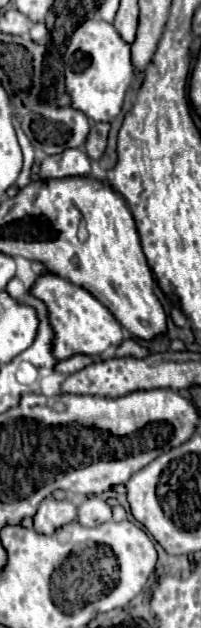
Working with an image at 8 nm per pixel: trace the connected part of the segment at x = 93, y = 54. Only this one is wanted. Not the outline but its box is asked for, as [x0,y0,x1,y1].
[64,19,134,121]

